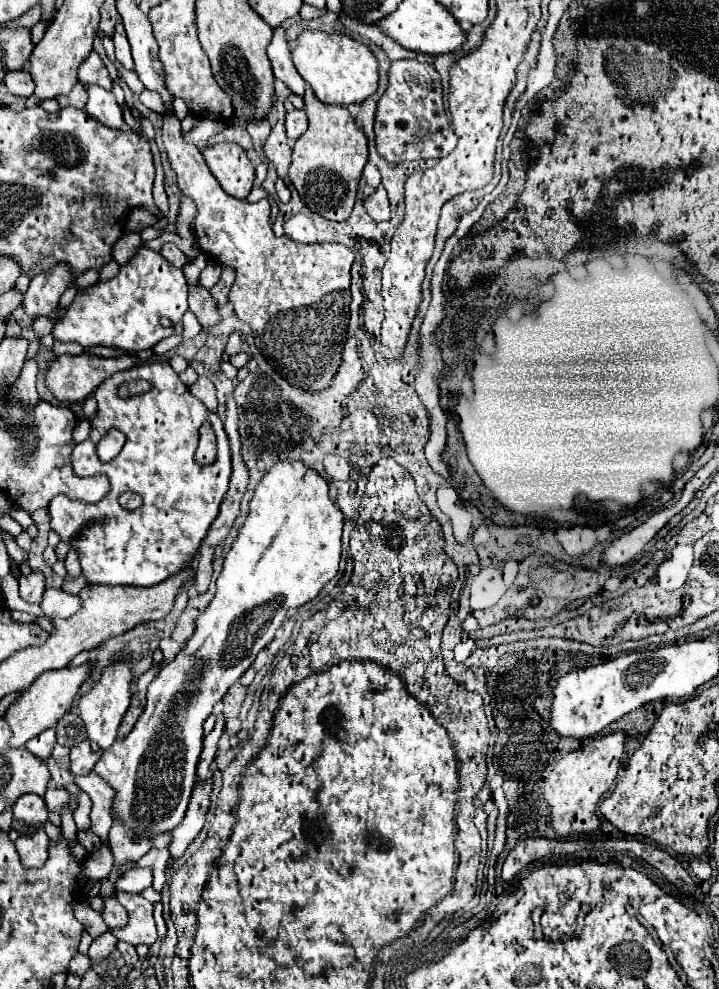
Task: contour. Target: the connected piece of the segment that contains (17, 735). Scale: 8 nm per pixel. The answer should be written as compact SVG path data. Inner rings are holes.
M92 661L82 663L78 667L62 667L62 671L46 671L46 675L40 675L30 685L30 689L24 691L20 699L10 705L10 709L4 715L4 719L10 723L10 729L14 733L10 739L10 747L22 747L28 739L40 735L48 727L54 727L54 723L62 715L66 715L66 711L70 711L78 687L88 679L90 671L92 671Z

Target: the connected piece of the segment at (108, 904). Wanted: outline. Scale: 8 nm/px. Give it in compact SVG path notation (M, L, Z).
M116 895L104 897L104 907L102 907L102 917L106 921L106 925L112 927L124 927L128 923L128 911L118 903Z

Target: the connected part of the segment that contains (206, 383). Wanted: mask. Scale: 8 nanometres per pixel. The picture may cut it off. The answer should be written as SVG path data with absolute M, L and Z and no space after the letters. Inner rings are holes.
M200 375L198 381L190 387L190 393L194 397L198 397L210 411L216 411L218 407L218 399L216 399L216 389L212 385L212 381L206 375Z

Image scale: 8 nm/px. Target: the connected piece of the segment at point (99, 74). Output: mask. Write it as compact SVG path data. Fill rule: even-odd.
M90 53L88 59L80 65L78 69L78 79L86 85L100 85L106 91L112 91L112 79L102 63L102 59L98 57L98 53Z

